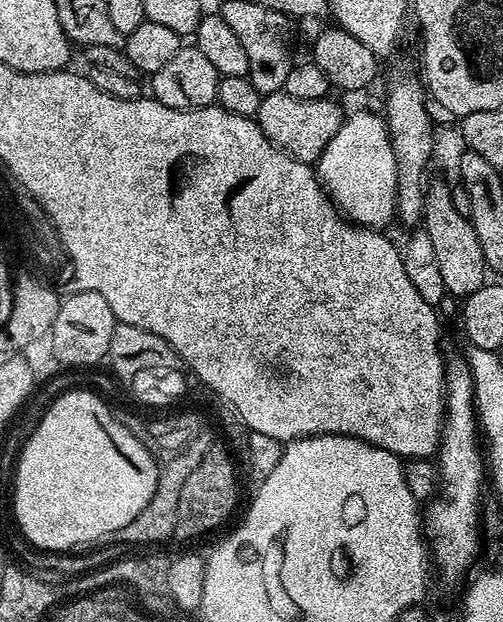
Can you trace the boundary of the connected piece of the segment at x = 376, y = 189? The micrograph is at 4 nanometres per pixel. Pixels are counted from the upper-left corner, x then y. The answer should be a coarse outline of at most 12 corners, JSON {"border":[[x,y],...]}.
{"border":[[356,112],[318,175],[353,224],[396,216],[398,166],[383,115]]}

